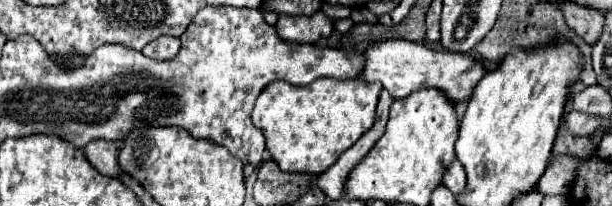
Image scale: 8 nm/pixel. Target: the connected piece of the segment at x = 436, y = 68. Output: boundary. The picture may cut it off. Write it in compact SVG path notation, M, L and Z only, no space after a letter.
M388 39L380 43L372 43L364 51L364 69L360 79L364 81L378 81L382 87L394 97L402 99L416 89L436 87L442 89L452 101L460 101L470 97L474 85L482 79L486 69L474 59L472 53L446 53L438 49L430 49L424 43L414 43L406 39Z

